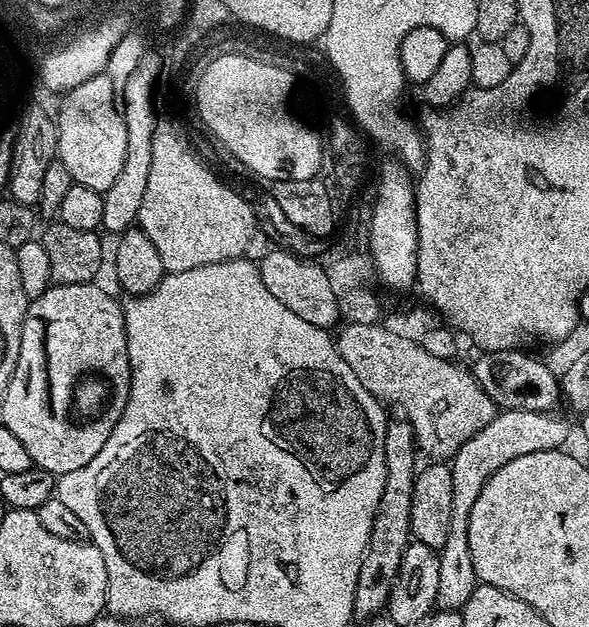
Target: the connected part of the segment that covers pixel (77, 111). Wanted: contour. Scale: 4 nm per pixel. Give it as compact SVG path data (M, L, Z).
M103 72L84 80L76 88L65 91L62 107L56 113L58 124L57 161L68 168L75 183L93 190L105 192L120 176L124 168L124 156L128 152L126 120L116 97L116 82Z

